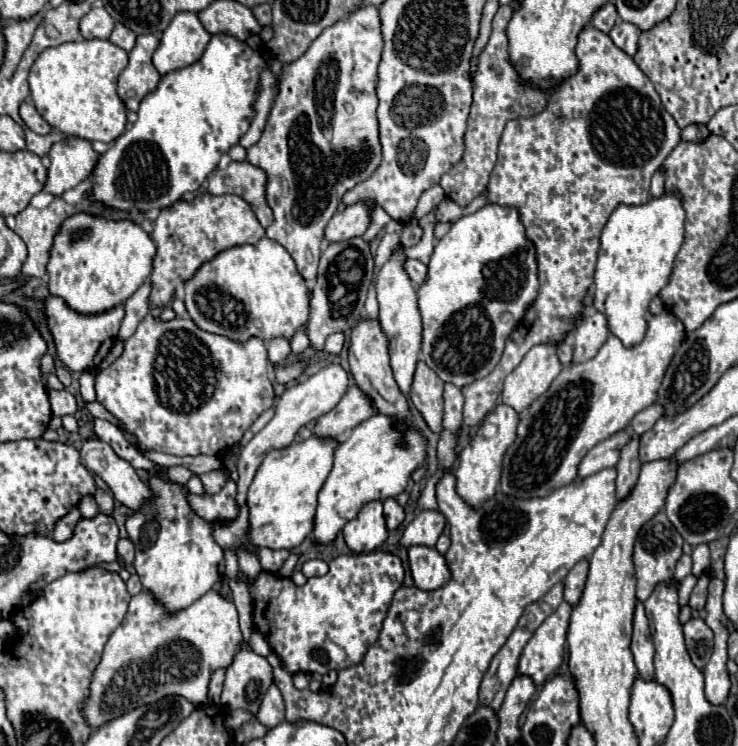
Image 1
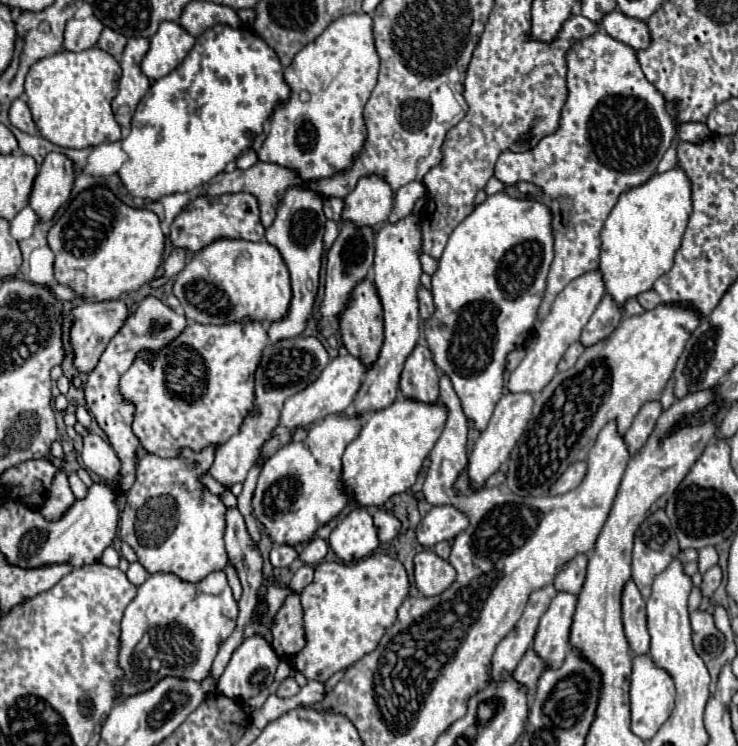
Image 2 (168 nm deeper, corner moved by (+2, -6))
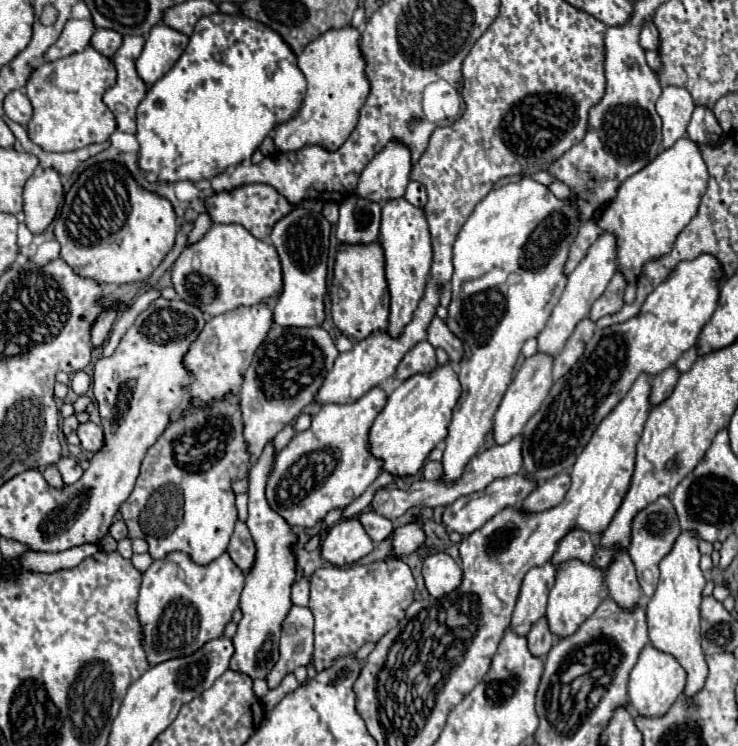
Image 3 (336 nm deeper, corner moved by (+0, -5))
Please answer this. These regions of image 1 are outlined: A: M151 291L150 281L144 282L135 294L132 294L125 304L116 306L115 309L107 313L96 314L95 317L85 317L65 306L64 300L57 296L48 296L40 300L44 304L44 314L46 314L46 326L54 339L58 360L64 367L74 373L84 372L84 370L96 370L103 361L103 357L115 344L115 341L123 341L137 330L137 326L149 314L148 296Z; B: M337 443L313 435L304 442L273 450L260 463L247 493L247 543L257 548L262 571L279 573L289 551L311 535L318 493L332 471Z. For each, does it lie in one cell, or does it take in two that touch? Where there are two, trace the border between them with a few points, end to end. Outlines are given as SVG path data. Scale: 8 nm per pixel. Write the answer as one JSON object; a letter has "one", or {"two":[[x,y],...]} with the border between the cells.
{"A":{"two":[[123,305],[124,313],[118,326],[117,340]]},"B":{"two":[[257,549],[285,548],[289,550]]}}

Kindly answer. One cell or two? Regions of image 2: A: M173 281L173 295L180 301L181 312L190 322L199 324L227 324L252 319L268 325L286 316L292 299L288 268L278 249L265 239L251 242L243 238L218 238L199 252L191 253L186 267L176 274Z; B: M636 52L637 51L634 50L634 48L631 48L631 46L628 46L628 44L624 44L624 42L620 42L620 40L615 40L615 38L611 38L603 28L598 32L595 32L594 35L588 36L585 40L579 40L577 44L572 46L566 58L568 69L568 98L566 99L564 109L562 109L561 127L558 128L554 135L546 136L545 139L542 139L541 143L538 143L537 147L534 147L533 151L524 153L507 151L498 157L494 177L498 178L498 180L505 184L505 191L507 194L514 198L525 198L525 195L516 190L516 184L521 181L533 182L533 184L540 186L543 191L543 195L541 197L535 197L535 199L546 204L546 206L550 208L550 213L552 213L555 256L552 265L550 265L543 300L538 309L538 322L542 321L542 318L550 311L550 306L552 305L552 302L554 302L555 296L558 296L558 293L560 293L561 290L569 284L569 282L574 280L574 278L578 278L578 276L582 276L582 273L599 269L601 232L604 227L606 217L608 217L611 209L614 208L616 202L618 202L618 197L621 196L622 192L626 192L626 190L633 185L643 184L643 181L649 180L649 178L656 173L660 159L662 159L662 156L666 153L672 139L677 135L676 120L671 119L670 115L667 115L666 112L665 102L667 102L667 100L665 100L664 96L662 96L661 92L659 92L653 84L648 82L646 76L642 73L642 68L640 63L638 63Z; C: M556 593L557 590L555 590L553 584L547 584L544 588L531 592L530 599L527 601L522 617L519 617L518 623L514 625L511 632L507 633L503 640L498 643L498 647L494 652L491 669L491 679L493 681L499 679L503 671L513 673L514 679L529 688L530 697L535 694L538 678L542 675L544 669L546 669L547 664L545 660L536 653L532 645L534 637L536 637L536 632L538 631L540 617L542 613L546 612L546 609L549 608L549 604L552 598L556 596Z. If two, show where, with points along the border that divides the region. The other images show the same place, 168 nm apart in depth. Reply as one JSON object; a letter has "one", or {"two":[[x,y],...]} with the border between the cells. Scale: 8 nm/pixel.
{"A":"one","B":"one","C":{"two":[[531,646],[521,655],[513,672]]}}

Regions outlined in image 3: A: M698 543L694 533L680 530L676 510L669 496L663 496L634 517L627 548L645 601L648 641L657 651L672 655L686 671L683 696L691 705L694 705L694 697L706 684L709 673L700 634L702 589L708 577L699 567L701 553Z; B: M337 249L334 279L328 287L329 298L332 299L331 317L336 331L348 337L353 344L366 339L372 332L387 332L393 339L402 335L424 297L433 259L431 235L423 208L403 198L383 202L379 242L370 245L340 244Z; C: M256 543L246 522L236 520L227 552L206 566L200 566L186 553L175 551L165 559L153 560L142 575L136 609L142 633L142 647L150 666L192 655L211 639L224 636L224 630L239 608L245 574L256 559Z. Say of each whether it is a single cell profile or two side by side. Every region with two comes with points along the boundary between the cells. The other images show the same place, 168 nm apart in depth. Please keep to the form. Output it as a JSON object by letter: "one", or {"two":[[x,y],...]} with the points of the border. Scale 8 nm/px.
{"A":{"two":[[681,531],[671,549],[659,561],[658,582],[654,592],[645,601]]},"B":{"two":[[378,242],[383,253],[384,278],[389,293],[387,331]]},"C":{"two":[[227,551],[231,561],[244,574]]}}

